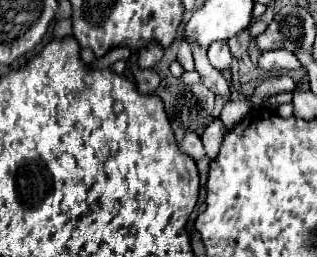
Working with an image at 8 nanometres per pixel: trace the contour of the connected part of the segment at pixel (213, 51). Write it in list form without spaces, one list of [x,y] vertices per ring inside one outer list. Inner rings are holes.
[[[214,42],[210,48],[208,48],[208,58],[210,58],[210,64],[218,70],[228,70],[230,62],[232,62],[232,54],[230,54],[230,48],[226,42]]]

